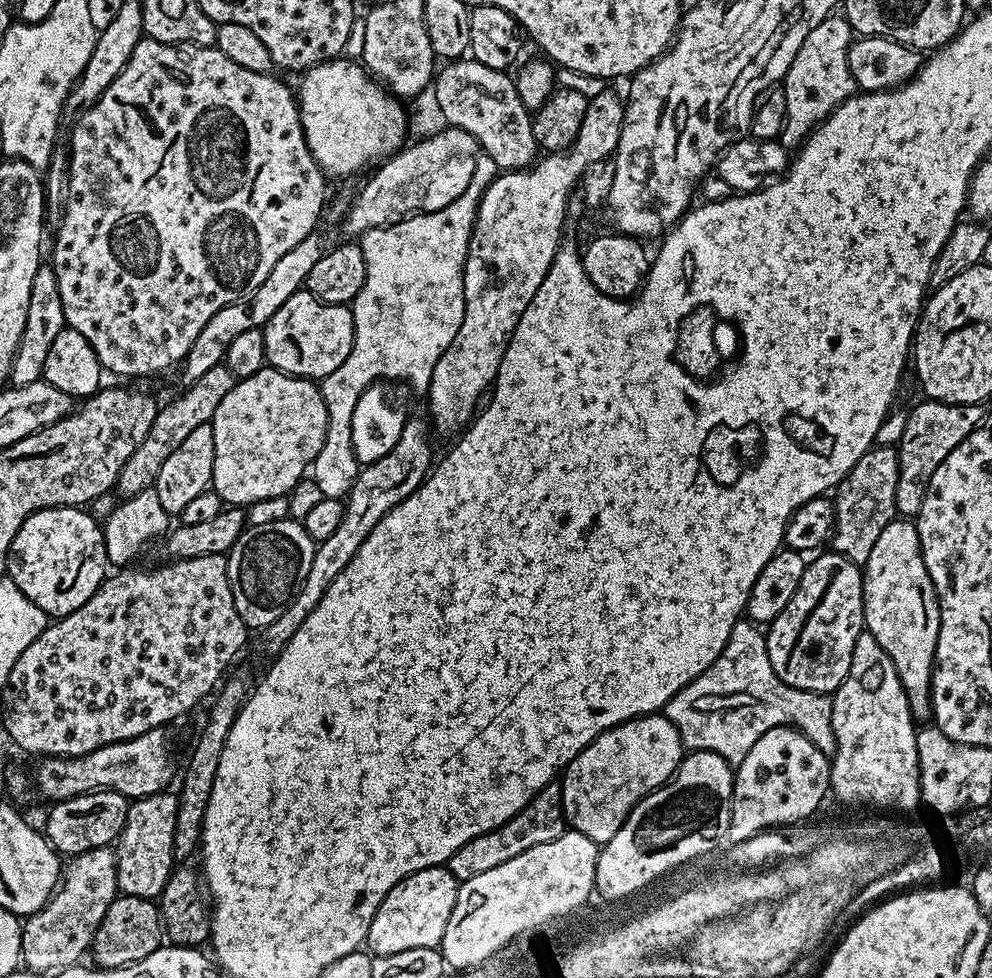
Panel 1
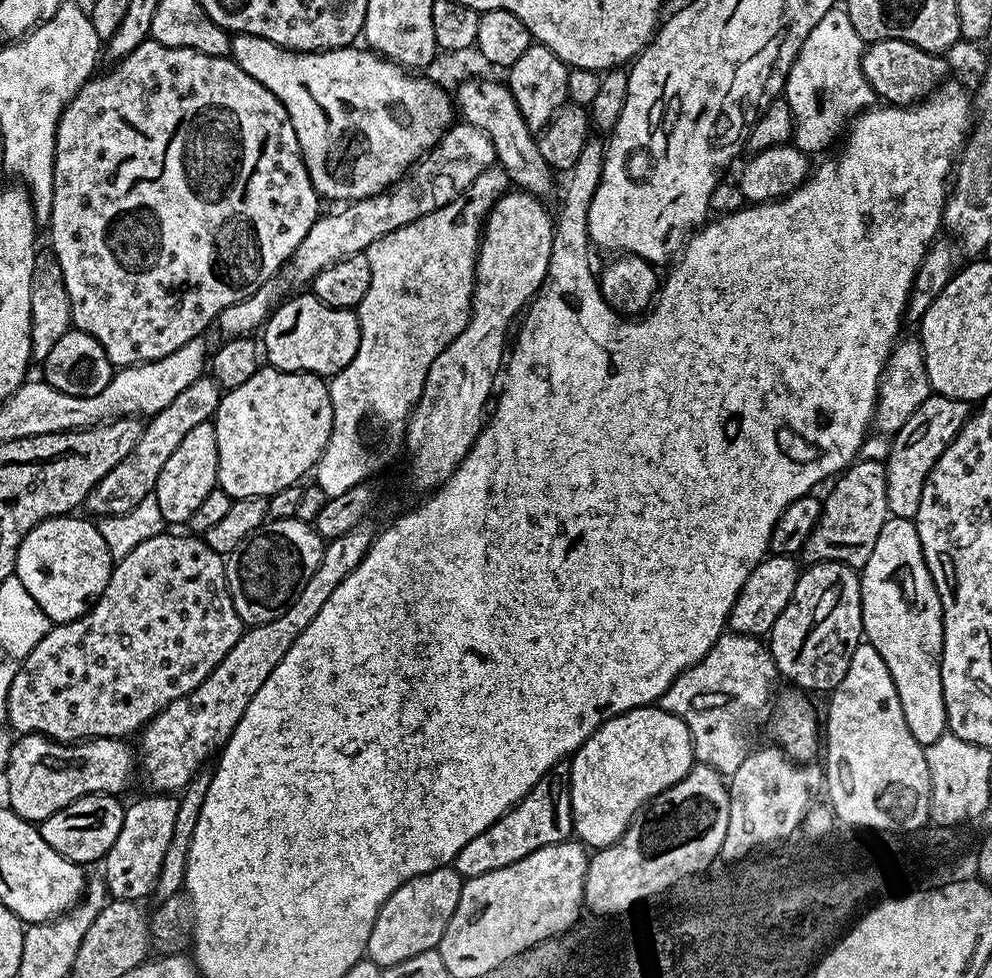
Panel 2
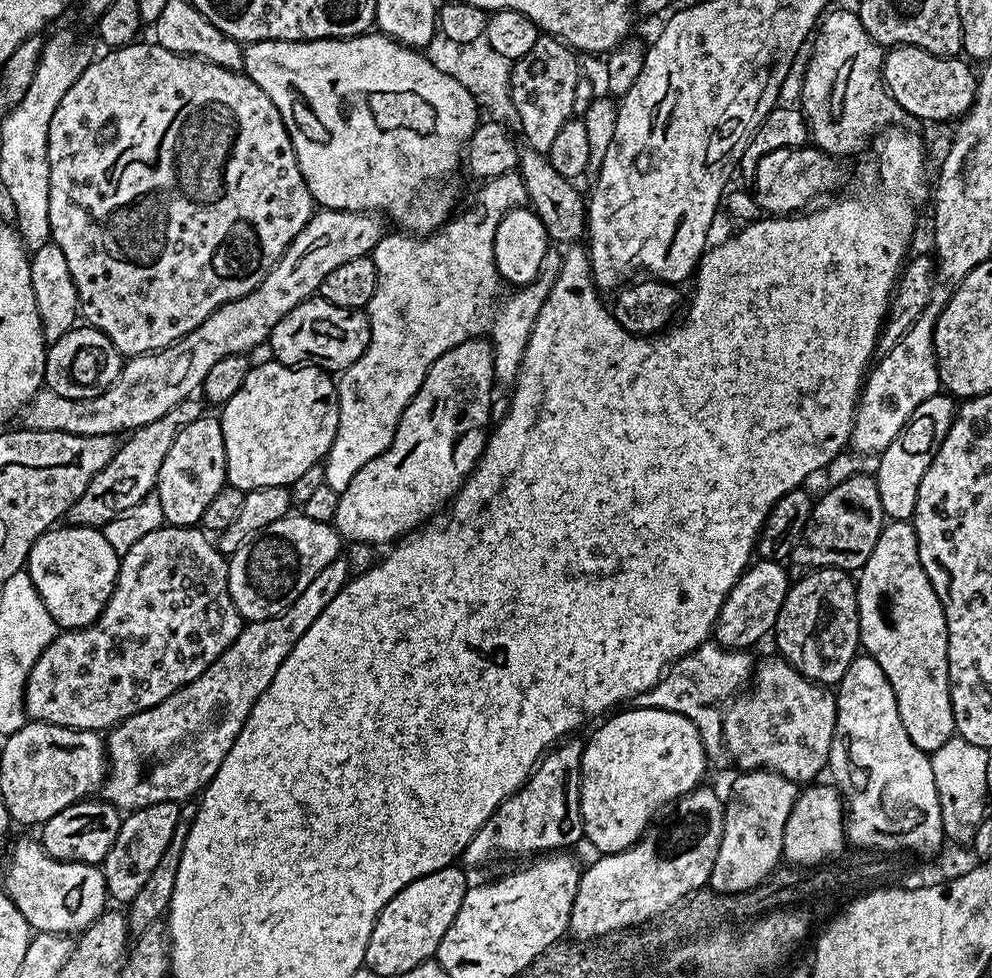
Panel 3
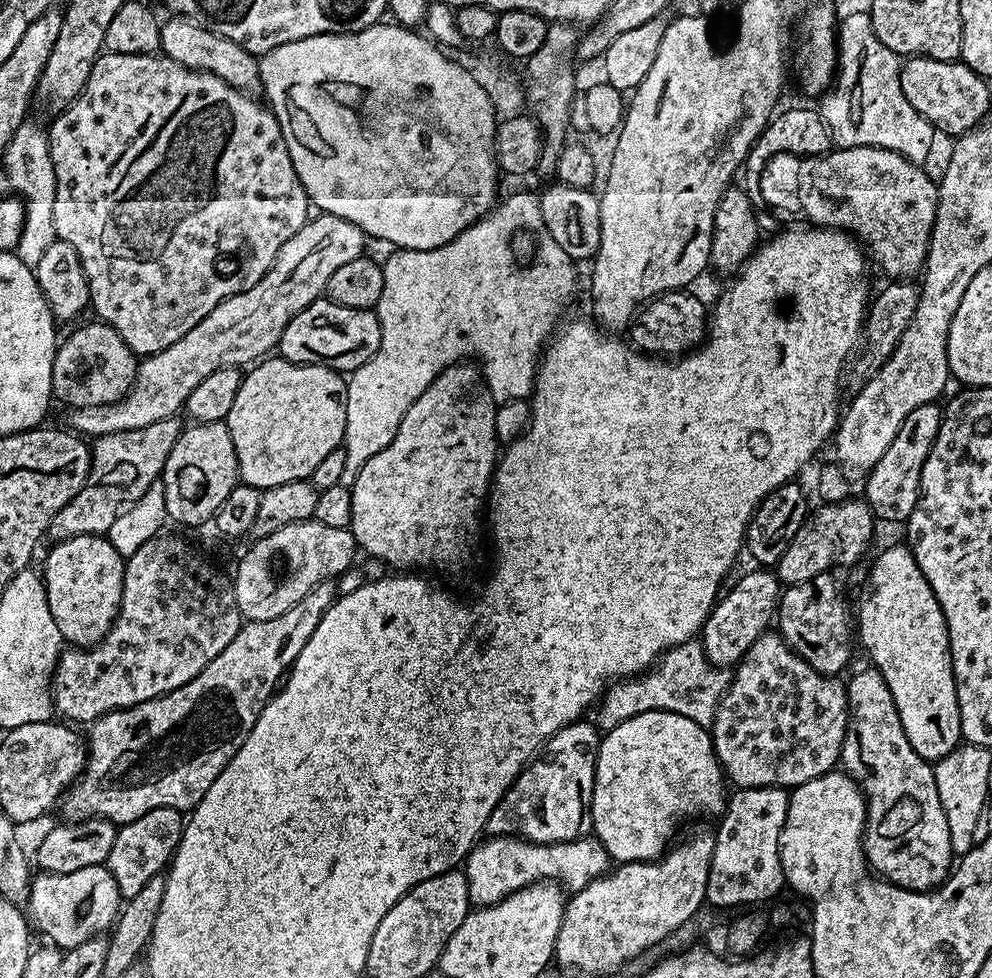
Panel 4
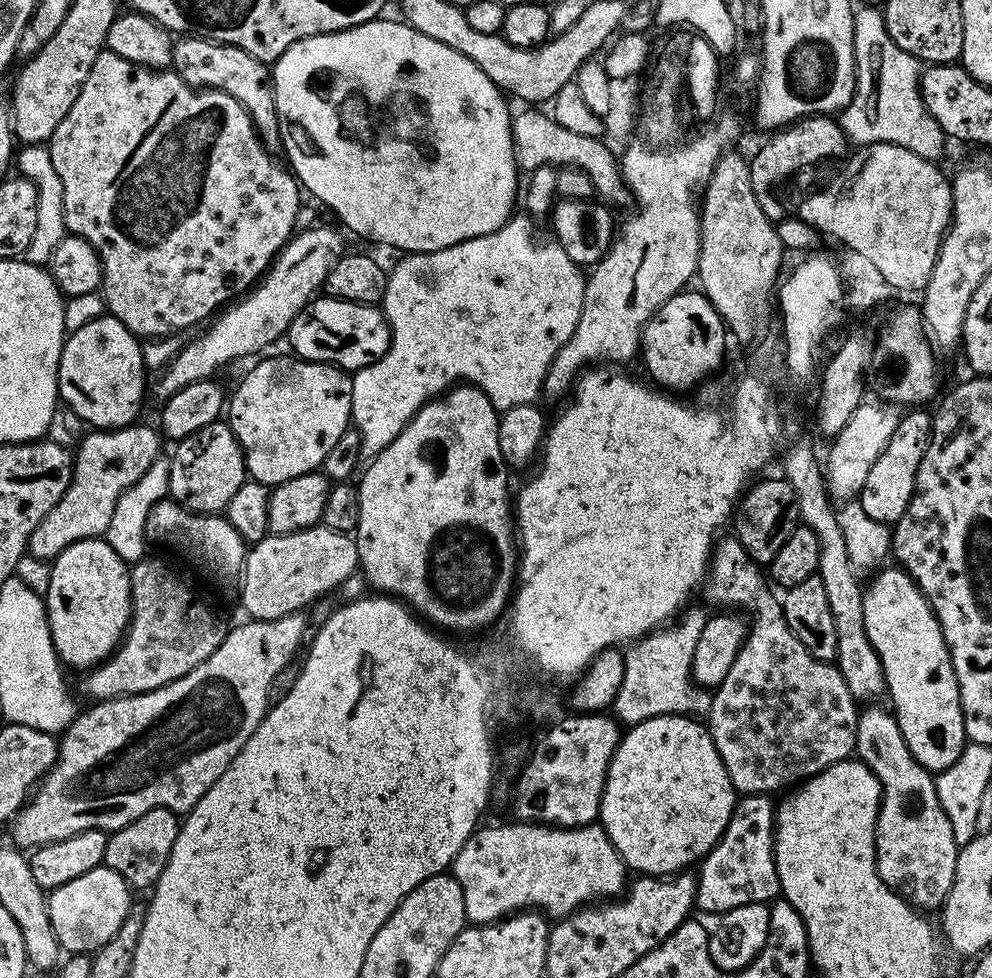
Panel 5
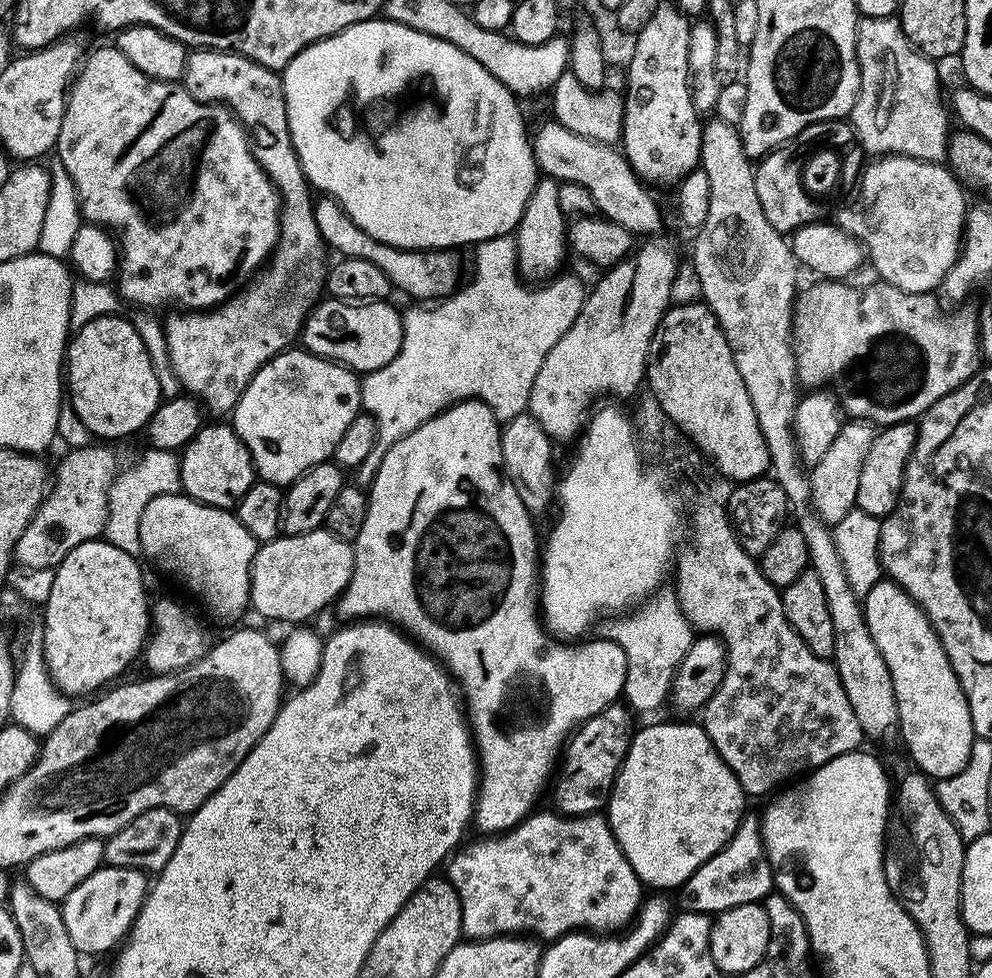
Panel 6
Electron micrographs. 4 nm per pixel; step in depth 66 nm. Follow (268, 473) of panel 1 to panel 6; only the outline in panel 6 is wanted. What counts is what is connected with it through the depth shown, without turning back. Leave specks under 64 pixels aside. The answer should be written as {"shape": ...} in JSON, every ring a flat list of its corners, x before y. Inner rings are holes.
{"shape":[[307,350,296,351,279,352,273,360,266,362,266,366,262,366,262,370,258,370,254,374,250,386,246,386,242,398,236,403,235,410,230,414,232,427,236,429,236,433,240,435,242,442,250,450,257,477,261,480,269,480,271,484,279,484,281,486,293,484,302,473,310,470,315,464,325,463,335,453,338,441,341,440,342,433,346,431,346,426,350,426,350,422,354,422,354,418,361,415,362,412,362,380,357,373,350,368,345,368,343,364,337,364,334,360,315,356,313,352]]}

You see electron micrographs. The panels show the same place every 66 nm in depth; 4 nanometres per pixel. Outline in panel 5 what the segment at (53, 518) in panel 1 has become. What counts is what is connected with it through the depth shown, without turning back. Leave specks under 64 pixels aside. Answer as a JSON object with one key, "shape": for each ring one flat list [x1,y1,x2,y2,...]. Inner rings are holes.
{"shape":[[97,538,74,542,74,546,62,550,62,554,51,561,50,568,52,573,48,576,46,591,48,625,61,665,68,667,69,664,72,668,87,670,104,663,120,647,132,619,132,578,129,565,108,545,107,539]]}

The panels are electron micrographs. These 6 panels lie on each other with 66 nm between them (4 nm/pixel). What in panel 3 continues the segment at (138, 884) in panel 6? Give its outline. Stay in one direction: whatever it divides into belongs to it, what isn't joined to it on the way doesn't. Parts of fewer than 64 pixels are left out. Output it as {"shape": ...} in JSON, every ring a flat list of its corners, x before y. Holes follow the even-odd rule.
{"shape":[[39,839,20,840,12,848,12,857,8,860,8,869,4,872,3,891,18,906,22,918,26,918,29,929,36,932,58,932,61,934,79,934,86,931,106,910,109,903,108,887,104,873,94,864,71,864,50,858,44,852]]}

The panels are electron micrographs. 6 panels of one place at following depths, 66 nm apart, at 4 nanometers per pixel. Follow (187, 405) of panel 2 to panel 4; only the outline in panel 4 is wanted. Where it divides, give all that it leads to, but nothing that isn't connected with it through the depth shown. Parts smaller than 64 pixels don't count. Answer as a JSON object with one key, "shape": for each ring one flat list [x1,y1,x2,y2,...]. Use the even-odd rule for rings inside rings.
{"shape":[[173,418,142,426,138,430,126,430,118,434,95,437,91,445,92,465,86,482,50,522,47,535,53,541,69,540,75,536,104,536,120,517,122,509,128,508,150,486,163,477,166,458,179,438,182,424]]}

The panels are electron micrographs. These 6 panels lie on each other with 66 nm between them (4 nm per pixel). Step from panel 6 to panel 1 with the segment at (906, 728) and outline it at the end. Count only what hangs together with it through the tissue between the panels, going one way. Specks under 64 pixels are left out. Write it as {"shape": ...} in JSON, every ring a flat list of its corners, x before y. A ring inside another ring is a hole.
{"shape":[[908,518,889,522,878,542,874,542,874,550,870,550,870,558,862,565,862,571,865,629,874,634,878,646,890,654,913,717,927,721,932,714,932,663,938,646,940,602,922,558,915,523]]}

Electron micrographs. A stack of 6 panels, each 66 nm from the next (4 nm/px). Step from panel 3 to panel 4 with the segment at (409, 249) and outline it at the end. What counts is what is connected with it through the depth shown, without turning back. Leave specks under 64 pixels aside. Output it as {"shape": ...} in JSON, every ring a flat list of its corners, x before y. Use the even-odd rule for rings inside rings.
{"shape":[[512,192,508,197,501,199,499,203,493,207,491,212,487,212,477,224,472,224,466,230,462,230,462,234,458,234,458,238,454,238,450,242,446,242,446,246,438,246,434,250,410,250,402,248,392,250,388,256,388,261,383,261,384,281,382,282,382,298,378,298,374,309,380,329,382,330,382,342,378,346,378,350,374,354,374,358,370,358,370,362,363,364,361,368,357,368,351,373,350,379,347,381,348,401,346,402,346,470,342,470,341,484,352,485,356,477,356,471,360,469,367,460,374,454,378,454,378,450,382,450,386,443,384,432,380,428,372,428,369,432,364,432,364,419,367,416,380,416,380,420,384,424,395,426,399,424,400,419,406,414,406,410,415,400,422,394,422,390,426,390,426,386,430,386,430,382,434,382,434,378,438,378,438,374,442,374,442,370,446,370,451,364,459,364,461,362,475,362,480,370,480,375,484,381,488,383,488,389,493,398,498,402,505,400,528,400,532,394,532,387,536,384,536,369,540,366,541,355,550,339,557,331,558,325,561,323,560,315,564,312,564,307,572,300,572,295,576,292,576,268,577,261,572,260,569,254,558,246,557,242,545,231,543,226,542,214,540,213,540,197,536,192],[525,228,528,232,539,232,540,237,536,240,536,253,532,256,532,261,525,268,519,268,516,260,512,257,512,235,520,232],[367,388,376,388,373,396,368,396,364,400,364,391]]}

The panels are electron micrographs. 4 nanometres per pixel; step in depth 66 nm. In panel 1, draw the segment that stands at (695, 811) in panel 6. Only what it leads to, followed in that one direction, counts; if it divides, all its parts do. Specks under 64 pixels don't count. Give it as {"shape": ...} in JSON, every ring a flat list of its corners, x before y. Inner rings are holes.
{"shape":[[663,714,639,716,637,720,627,720,624,724,598,734,598,738,589,742,567,768,563,769,560,789,567,827,571,831,586,834,586,838,598,845,610,842,610,838,618,834,622,822,626,822,633,806,648,793,666,783,676,773,676,767,685,755,686,749,680,740,678,730]]}

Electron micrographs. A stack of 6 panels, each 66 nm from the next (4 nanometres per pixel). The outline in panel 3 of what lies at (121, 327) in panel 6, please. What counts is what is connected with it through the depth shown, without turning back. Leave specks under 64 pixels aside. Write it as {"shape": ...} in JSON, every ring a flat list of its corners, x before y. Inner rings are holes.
{"shape":[[77,326,62,338,51,341,44,353,44,384,47,391,62,394,62,398,94,398,102,394,120,376,120,351,97,328]]}

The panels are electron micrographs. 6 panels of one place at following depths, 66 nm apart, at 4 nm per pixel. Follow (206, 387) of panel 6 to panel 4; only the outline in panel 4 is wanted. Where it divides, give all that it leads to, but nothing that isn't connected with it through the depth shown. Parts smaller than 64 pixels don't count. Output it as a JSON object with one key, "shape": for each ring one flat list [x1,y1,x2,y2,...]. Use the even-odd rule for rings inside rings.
{"shape":[[172,14,169,15,169,17,169,20,167,21,165,19,160,26,160,52,163,53,163,55,168,56,174,62,178,62,182,66,193,68,196,72,209,72,210,74,214,74,218,78,222,78,222,82,226,82,231,88,239,88,241,90,252,90,248,88,254,88,254,90,256,90,260,88,260,61,257,59,257,57,253,56,252,53,247,52,242,45,240,45,238,42,234,42,233,40,226,39,225,36,214,34,208,28,204,28,202,25,197,24,195,20,188,19,187,16,178,16]]}

